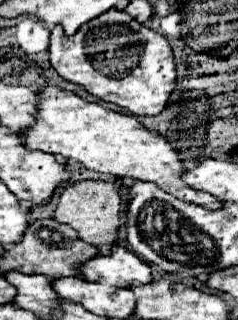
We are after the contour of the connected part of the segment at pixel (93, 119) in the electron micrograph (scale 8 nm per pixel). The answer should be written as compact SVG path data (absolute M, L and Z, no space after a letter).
M46 87L42 93L38 93L38 97L38 121L22 135L28 149L64 155L66 159L80 161L92 171L108 173L114 177L152 181L166 193L182 201L196 203L212 211L222 209L222 203L216 197L194 191L186 183L182 183L182 173L186 171L186 167L182 165L178 153L160 133L146 129L134 115L124 115L98 103L88 103L78 95L62 91L58 87Z

